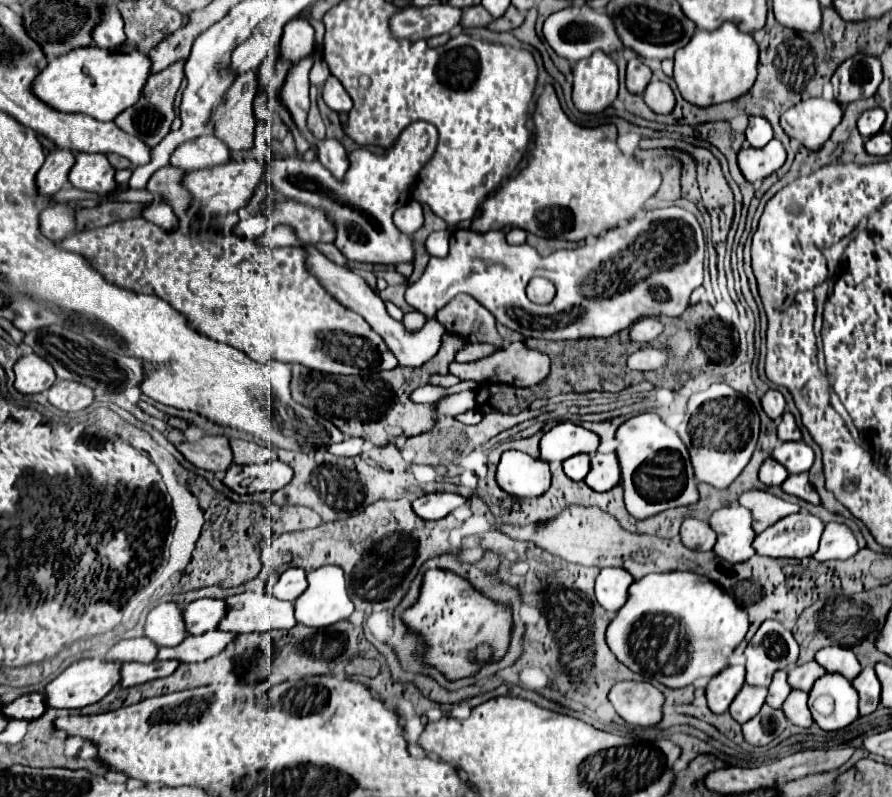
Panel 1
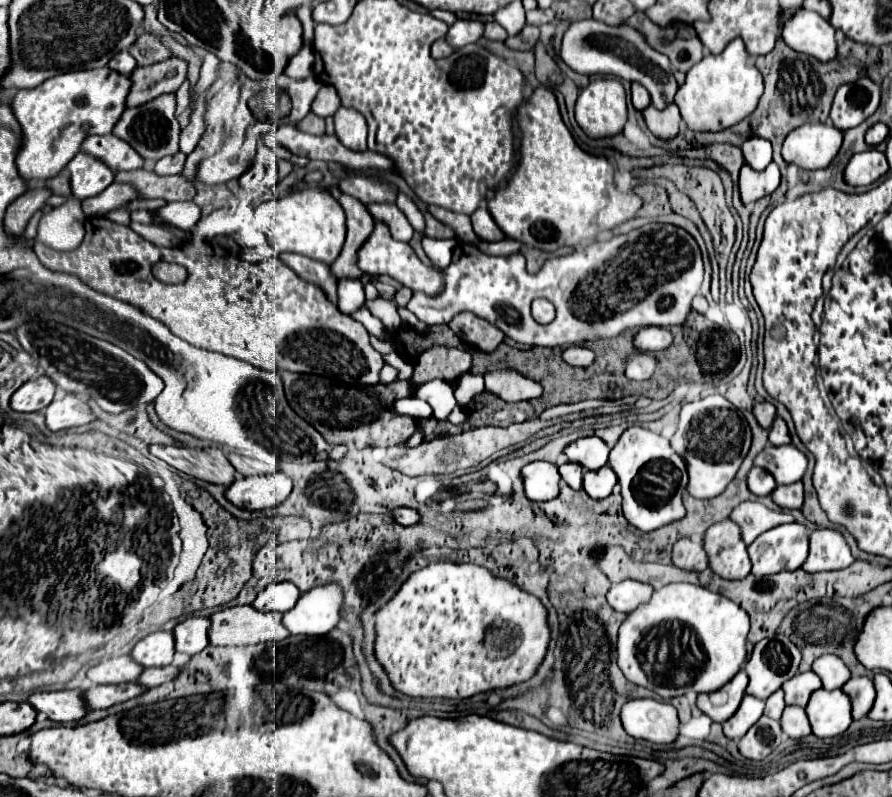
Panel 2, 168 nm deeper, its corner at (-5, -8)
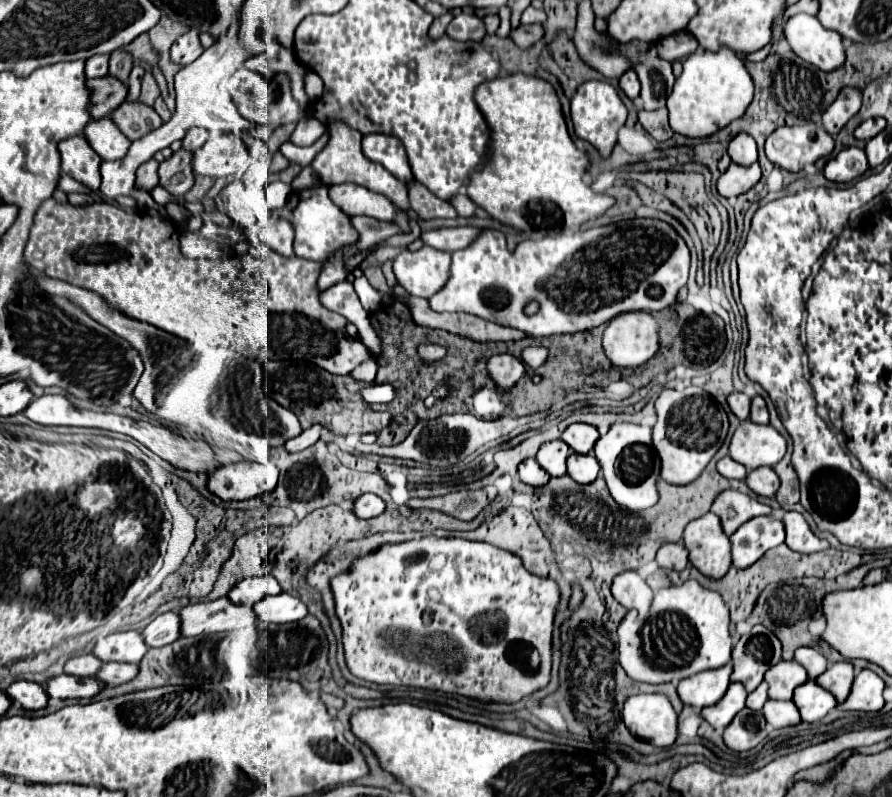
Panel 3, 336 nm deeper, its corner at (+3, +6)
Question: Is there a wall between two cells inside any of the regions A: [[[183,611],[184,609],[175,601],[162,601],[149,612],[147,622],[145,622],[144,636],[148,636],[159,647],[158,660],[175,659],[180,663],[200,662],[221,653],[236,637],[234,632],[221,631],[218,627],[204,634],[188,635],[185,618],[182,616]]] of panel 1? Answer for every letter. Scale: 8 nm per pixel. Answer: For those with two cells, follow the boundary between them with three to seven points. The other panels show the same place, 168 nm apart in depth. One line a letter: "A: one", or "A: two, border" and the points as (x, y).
A: two, border (188, 635), (177, 645), (159, 647)

